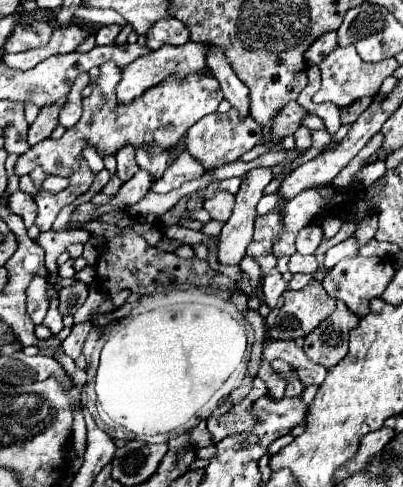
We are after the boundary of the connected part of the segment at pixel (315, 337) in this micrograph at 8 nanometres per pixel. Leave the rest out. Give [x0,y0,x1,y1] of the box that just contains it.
[304,303,358,369]

